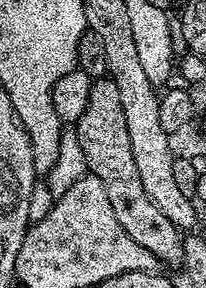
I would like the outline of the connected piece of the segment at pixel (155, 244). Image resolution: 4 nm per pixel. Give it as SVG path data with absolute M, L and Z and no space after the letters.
M94 79L91 95L87 98L87 110L83 110L75 127L79 146L83 146L83 158L87 158L89 172L99 178L99 182L103 182L103 190L107 190L111 210L115 210L119 226L123 226L127 235L134 242L139 242L143 250L151 250L158 265L166 269L180 269L183 265L185 236L173 225L171 218L167 218L167 214L163 214L163 210L159 210L159 206L155 206L151 198L147 198L147 190L143 190L139 169L136 168L135 158L131 155L131 141L127 135L127 121L119 99L119 89L115 87L113 80Z

